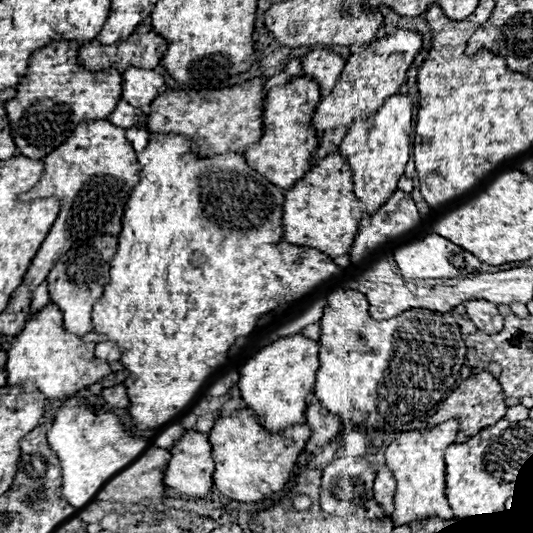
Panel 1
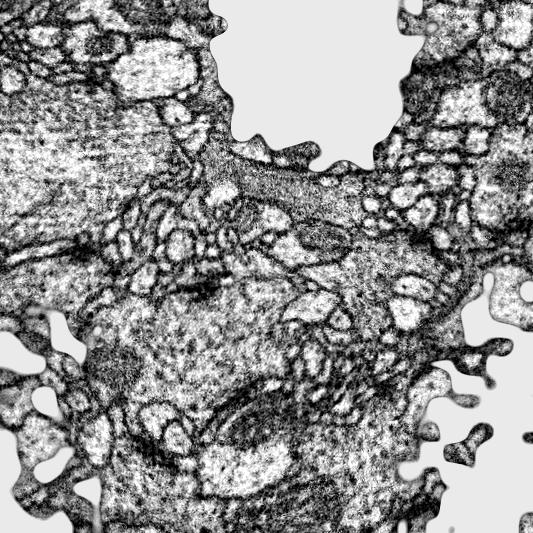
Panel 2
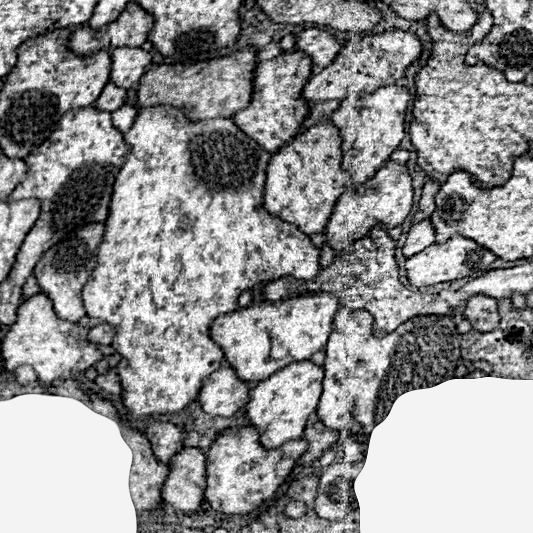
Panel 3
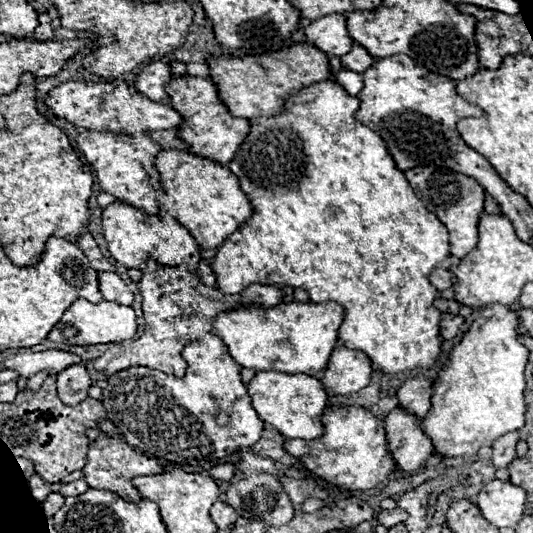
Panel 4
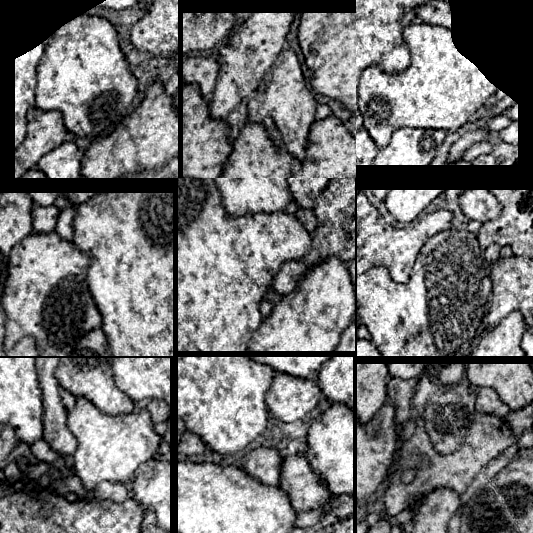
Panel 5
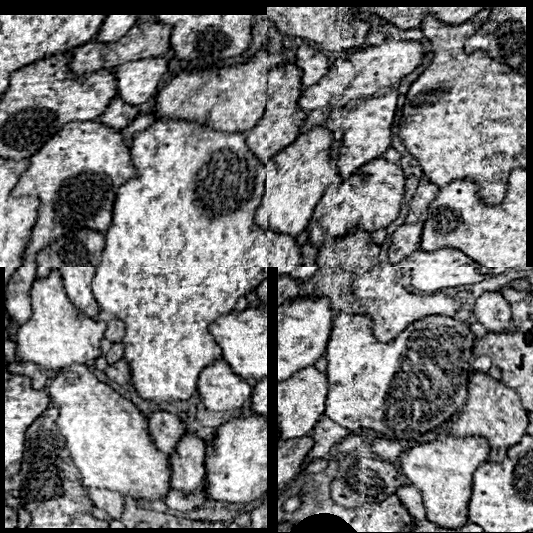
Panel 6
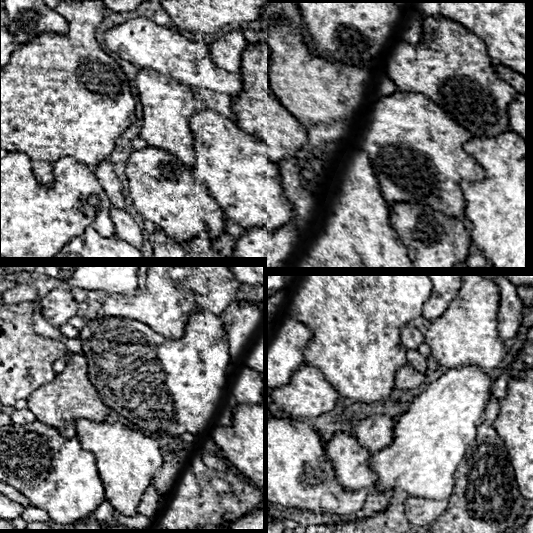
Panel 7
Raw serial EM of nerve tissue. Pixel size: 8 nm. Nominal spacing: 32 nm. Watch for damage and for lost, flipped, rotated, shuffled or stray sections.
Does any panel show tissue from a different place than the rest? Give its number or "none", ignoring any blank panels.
2

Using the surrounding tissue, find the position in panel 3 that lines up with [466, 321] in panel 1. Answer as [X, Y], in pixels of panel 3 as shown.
[462, 322]

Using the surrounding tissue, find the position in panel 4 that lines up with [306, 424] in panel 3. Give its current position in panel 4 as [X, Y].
[277, 430]

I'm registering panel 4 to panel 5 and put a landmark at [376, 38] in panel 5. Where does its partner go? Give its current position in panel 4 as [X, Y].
[21, 225]

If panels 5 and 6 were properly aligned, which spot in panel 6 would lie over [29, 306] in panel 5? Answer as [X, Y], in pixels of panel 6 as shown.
[51, 174]

